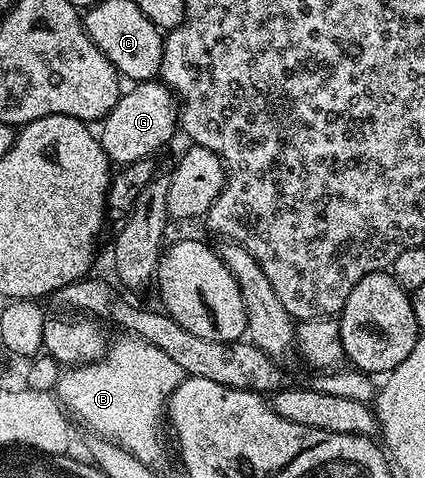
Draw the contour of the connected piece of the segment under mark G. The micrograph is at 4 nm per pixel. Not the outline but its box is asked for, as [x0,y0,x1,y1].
[99,80,179,164]

